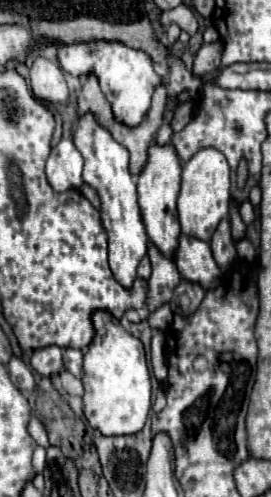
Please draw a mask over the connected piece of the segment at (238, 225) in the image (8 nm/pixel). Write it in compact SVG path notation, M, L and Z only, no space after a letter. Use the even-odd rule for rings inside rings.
M234 198L230 200L230 224L232 224L232 236L234 236L234 240L244 238L246 226L244 226L244 222L242 222L242 218L240 218L238 202L234 202Z

